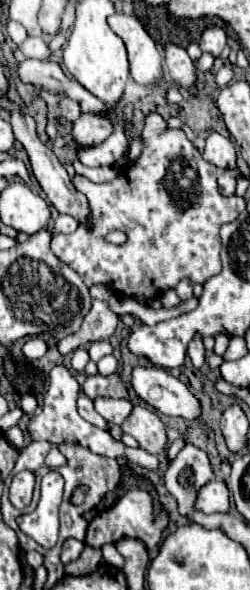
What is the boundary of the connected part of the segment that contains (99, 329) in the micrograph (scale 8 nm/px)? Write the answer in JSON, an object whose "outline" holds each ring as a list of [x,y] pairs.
{"outline":[[[94,300],[90,312],[86,314],[82,328],[72,334],[66,336],[58,342],[58,350],[60,354],[70,354],[74,350],[78,350],[80,346],[86,348],[92,342],[100,342],[100,340],[110,340],[116,332],[116,314],[108,308],[108,302],[102,300]]]}

